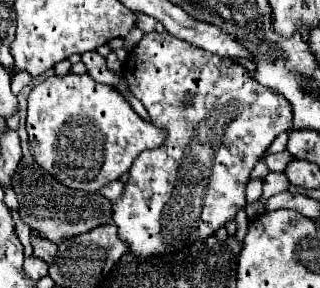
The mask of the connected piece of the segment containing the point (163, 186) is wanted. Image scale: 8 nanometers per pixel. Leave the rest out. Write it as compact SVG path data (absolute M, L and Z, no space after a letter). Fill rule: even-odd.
M149 32L149 34L145 34L143 40L131 50L131 54L129 54L129 58L127 58L127 62L123 66L123 76L127 80L127 84L129 84L131 94L135 98L139 98L143 102L143 106L147 108L149 116L155 118L153 124L167 128L167 140L159 150L147 150L145 154L141 154L137 158L137 162L131 166L129 180L125 184L125 194L121 196L121 200L117 200L117 204L113 204L113 222L119 228L119 238L123 242L127 242L131 254L135 254L135 256L169 256L169 254L173 254L173 250L183 250L185 246L191 246L195 242L205 242L221 226L235 220L237 212L241 208L245 208L245 204L247 204L245 188L247 188L251 170L255 168L259 158L263 158L265 150L271 146L271 142L277 138L277 134L291 128L291 106L289 106L289 102L285 102L285 96L261 86L259 82L255 82L249 76L249 72L245 68L241 68L239 64L235 64L231 58L221 58L221 56L209 54L207 50L201 50L197 46L189 46L189 42L181 42L179 38L173 38L169 32ZM187 96L193 98L193 106L183 108L181 102Z

